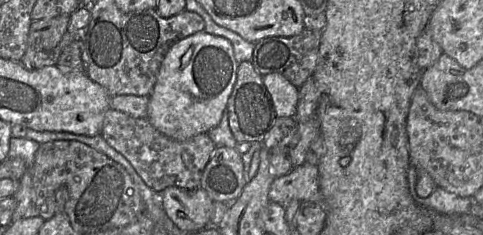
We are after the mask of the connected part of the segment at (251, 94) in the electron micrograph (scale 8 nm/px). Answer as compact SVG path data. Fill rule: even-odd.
M251 61L239 63L237 79L229 97L226 111L230 130L238 143L263 143L277 119L271 96L263 82L262 75Z

